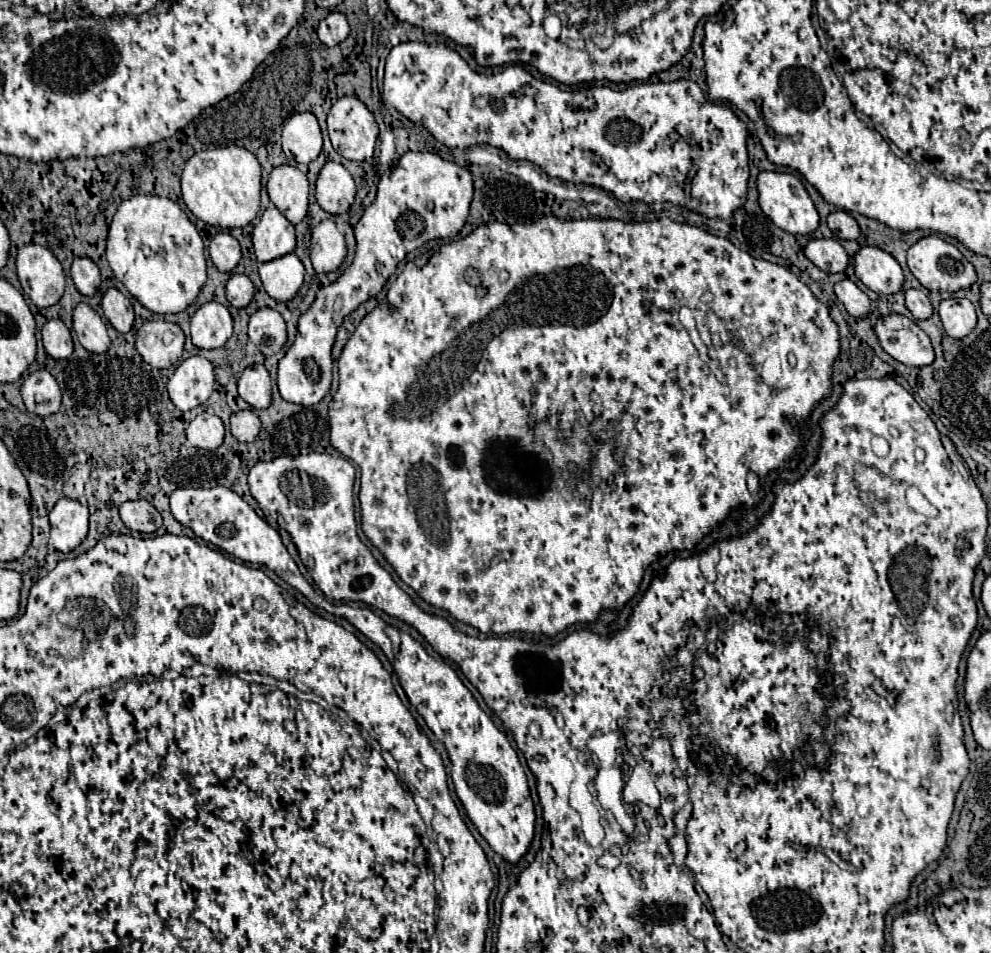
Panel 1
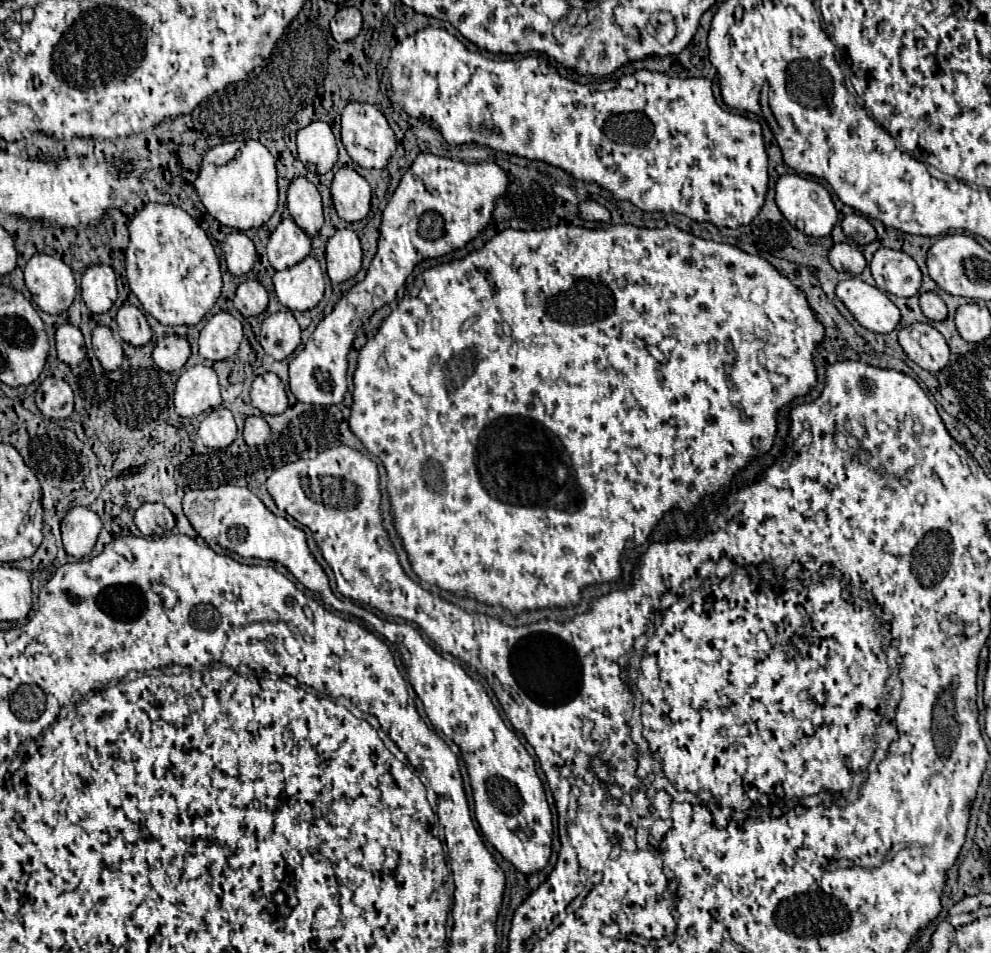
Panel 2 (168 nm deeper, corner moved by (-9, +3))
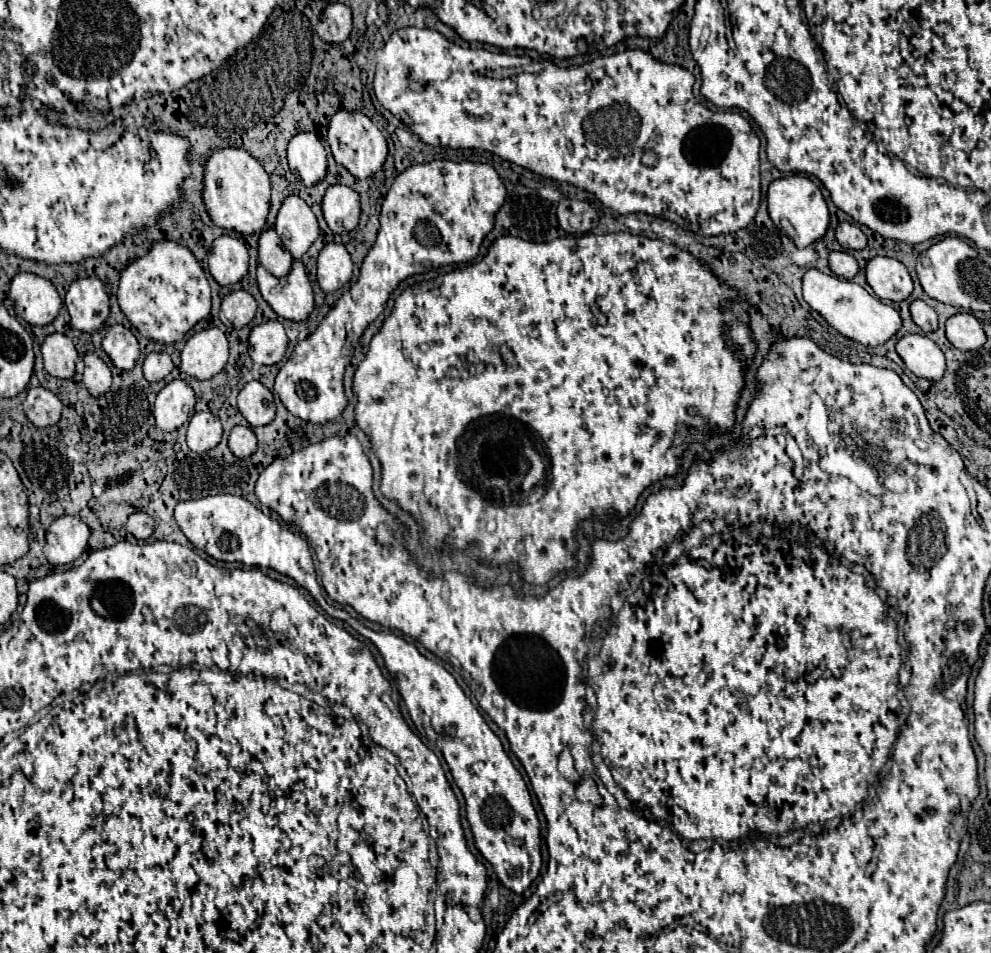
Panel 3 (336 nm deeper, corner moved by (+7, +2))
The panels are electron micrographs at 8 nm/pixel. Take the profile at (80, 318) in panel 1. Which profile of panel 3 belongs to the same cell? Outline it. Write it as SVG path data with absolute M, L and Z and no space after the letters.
M86 354L84 356L84 386L92 396L102 396L110 390L112 384L112 374L108 366L96 356L96 354Z

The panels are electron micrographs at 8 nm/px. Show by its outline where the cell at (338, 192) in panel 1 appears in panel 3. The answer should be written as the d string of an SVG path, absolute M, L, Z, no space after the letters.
M330 186L322 200L322 210L326 224L334 234L350 232L360 220L360 196L348 186Z

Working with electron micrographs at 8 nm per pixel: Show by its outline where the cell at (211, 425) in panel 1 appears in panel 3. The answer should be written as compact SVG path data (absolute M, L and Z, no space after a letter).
M196 412L190 418L186 442L194 452L206 452L220 444L222 438L222 424L220 418L212 412Z

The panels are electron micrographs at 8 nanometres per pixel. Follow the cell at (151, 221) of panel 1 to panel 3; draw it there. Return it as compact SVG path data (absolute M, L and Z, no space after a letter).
M162 240L160 244L154 244L148 254L126 266L120 278L118 304L142 336L160 344L176 344L210 314L210 284L188 248Z

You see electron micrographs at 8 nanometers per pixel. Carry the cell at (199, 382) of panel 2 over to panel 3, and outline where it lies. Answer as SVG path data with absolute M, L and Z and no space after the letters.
M172 380L166 384L154 402L154 418L156 426L162 432L174 432L178 430L194 412L196 396L192 388L184 380Z

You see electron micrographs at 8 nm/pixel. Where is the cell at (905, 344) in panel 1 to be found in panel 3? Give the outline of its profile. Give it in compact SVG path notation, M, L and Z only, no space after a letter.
M906 334L898 340L896 352L904 360L906 368L920 378L940 380L946 372L946 358L942 350L922 334Z

